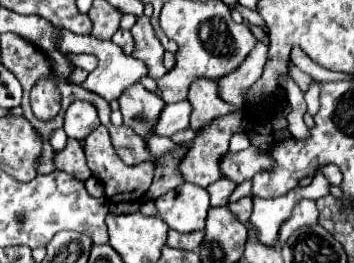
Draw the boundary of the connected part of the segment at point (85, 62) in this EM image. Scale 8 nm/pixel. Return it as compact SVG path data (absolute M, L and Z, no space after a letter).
M70 55L72 57L72 63L76 63L80 69L86 69L86 71L94 71L96 65L98 65L98 57L96 55Z

